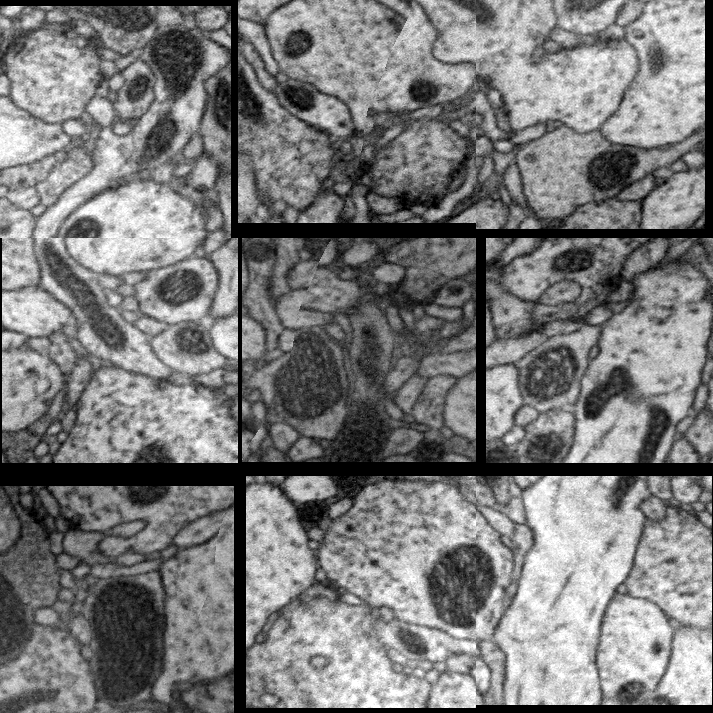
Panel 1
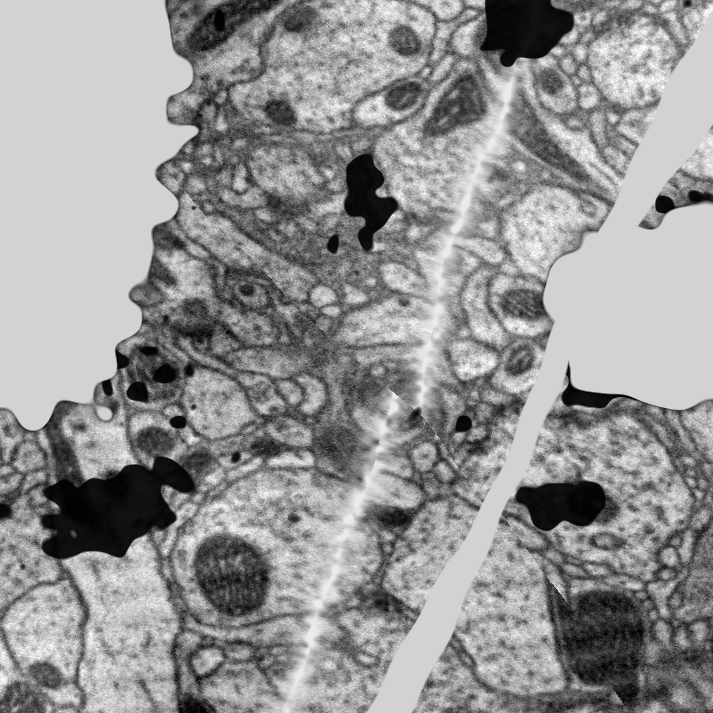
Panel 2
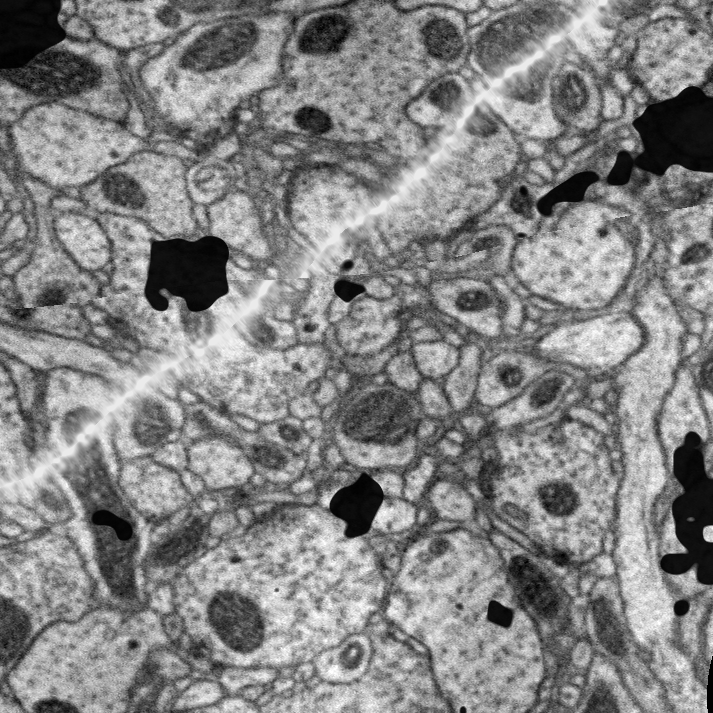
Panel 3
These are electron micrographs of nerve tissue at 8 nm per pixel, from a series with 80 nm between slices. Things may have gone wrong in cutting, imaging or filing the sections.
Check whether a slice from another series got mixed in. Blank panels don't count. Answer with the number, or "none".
none

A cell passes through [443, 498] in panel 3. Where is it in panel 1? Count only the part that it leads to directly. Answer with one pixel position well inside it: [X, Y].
[198, 532]

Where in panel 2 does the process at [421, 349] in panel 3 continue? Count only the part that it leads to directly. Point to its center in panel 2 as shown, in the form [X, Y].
[471, 360]

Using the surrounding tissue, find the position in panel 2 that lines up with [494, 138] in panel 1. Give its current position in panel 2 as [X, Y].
[207, 153]

